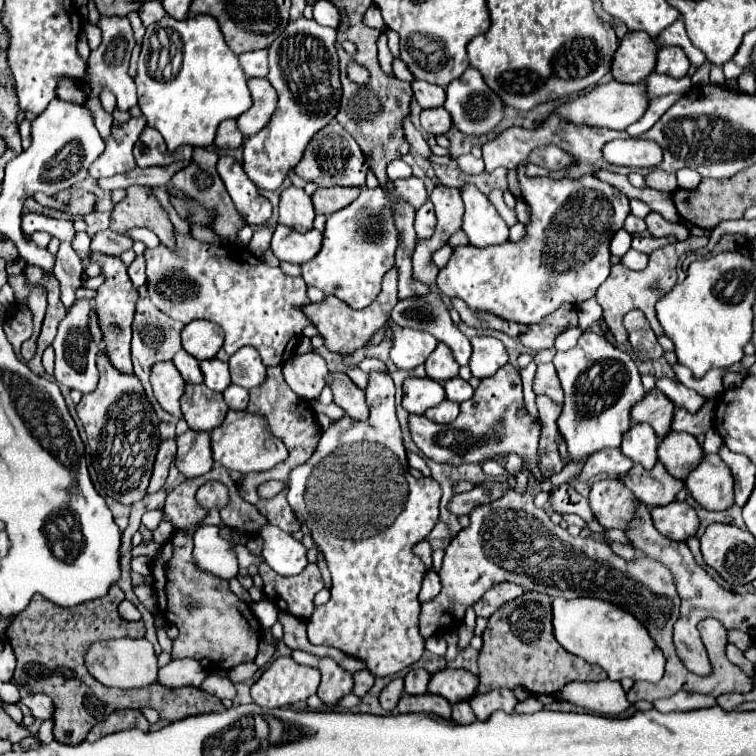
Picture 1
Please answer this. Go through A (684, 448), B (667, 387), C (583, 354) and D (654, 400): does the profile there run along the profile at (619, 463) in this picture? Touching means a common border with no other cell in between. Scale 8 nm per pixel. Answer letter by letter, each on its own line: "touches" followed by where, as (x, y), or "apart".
A: apart
B: apart
C: touches (601, 450)
D: apart

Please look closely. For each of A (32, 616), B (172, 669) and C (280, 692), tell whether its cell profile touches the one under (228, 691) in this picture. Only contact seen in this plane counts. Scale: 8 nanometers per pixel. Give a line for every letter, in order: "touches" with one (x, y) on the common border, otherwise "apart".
A: touches (210, 694)
B: touches (203, 680)
C: apart

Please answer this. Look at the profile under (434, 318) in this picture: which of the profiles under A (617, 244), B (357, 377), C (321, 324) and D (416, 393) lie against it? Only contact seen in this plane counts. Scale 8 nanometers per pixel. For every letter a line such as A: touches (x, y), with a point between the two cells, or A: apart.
A: apart
B: apart
C: touches (391, 310)
D: apart

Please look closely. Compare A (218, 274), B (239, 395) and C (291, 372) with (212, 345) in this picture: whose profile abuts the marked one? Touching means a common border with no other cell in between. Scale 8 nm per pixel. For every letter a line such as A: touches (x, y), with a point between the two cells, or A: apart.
A: touches (221, 330)
B: apart
C: apart

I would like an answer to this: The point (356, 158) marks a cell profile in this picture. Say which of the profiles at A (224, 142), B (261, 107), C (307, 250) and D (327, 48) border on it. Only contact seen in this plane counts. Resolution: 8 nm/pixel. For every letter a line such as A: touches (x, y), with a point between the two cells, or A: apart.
A: apart
B: apart
C: apart
D: touches (309, 142)

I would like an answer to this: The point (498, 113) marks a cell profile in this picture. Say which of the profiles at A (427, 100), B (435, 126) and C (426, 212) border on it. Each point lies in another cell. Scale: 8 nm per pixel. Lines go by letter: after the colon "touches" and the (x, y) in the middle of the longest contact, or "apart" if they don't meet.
A: touches (445, 96)
B: touches (448, 112)
C: apart

